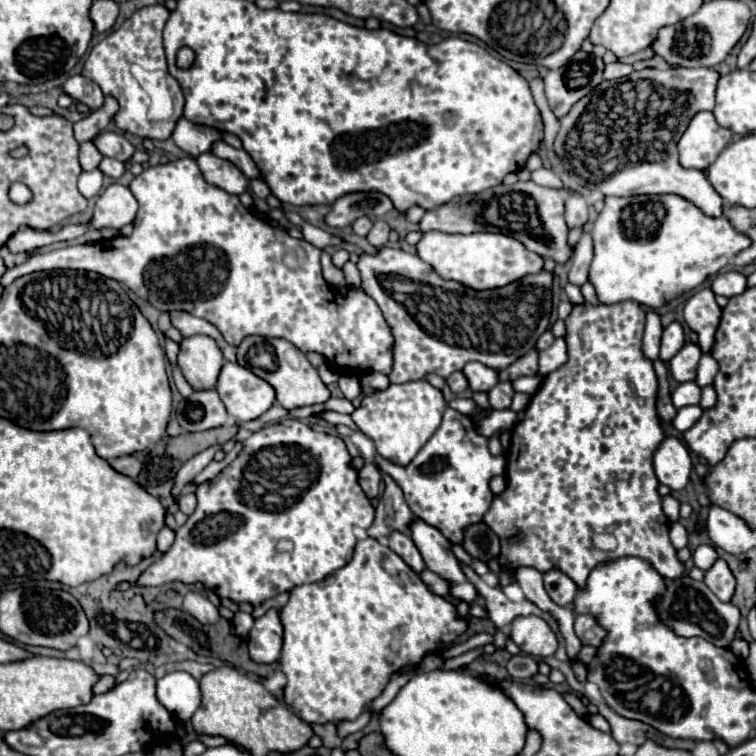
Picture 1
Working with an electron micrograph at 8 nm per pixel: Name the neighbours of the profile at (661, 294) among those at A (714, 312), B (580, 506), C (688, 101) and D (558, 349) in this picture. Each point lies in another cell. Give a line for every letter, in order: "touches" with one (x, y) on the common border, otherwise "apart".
A: touches (694, 290)
B: touches (623, 301)
C: touches (668, 193)
D: apart

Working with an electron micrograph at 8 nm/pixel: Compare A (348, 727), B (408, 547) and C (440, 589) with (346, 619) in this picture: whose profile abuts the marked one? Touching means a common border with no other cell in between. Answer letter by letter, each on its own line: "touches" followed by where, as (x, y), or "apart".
A: touches (351, 720)
B: touches (402, 558)
C: touches (429, 588)

